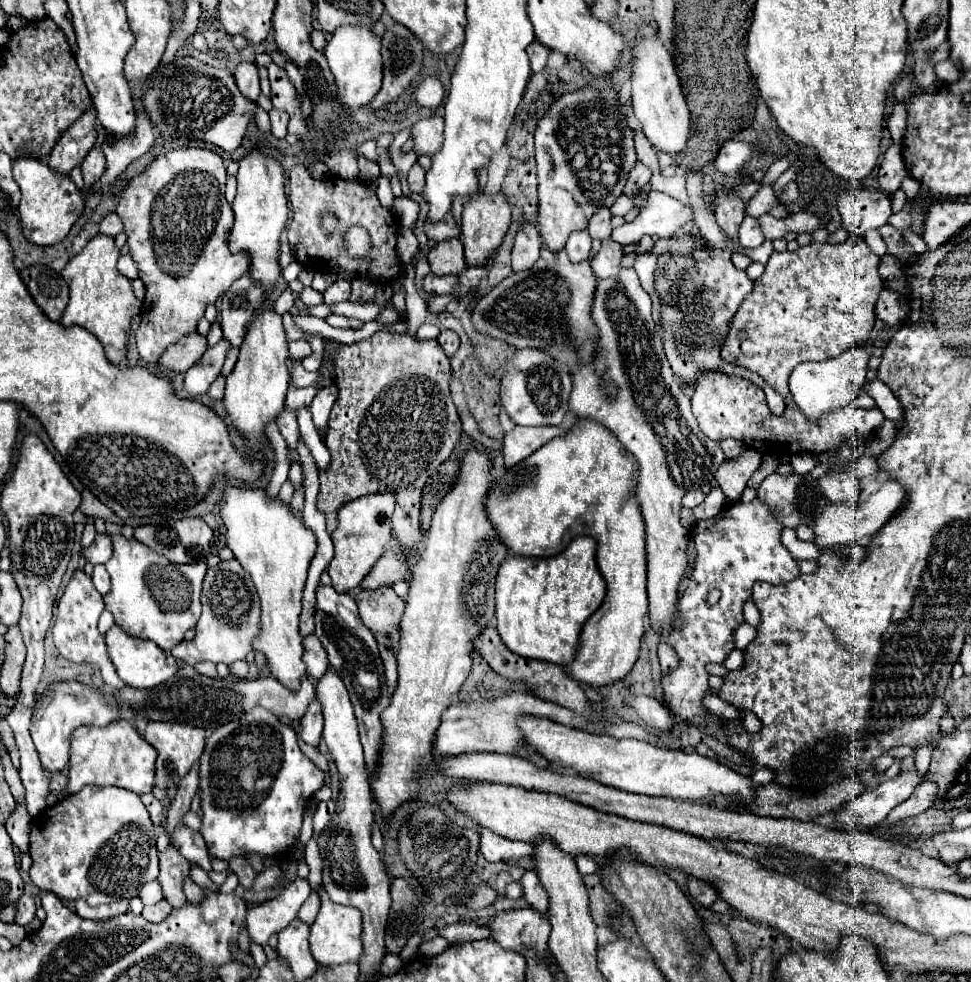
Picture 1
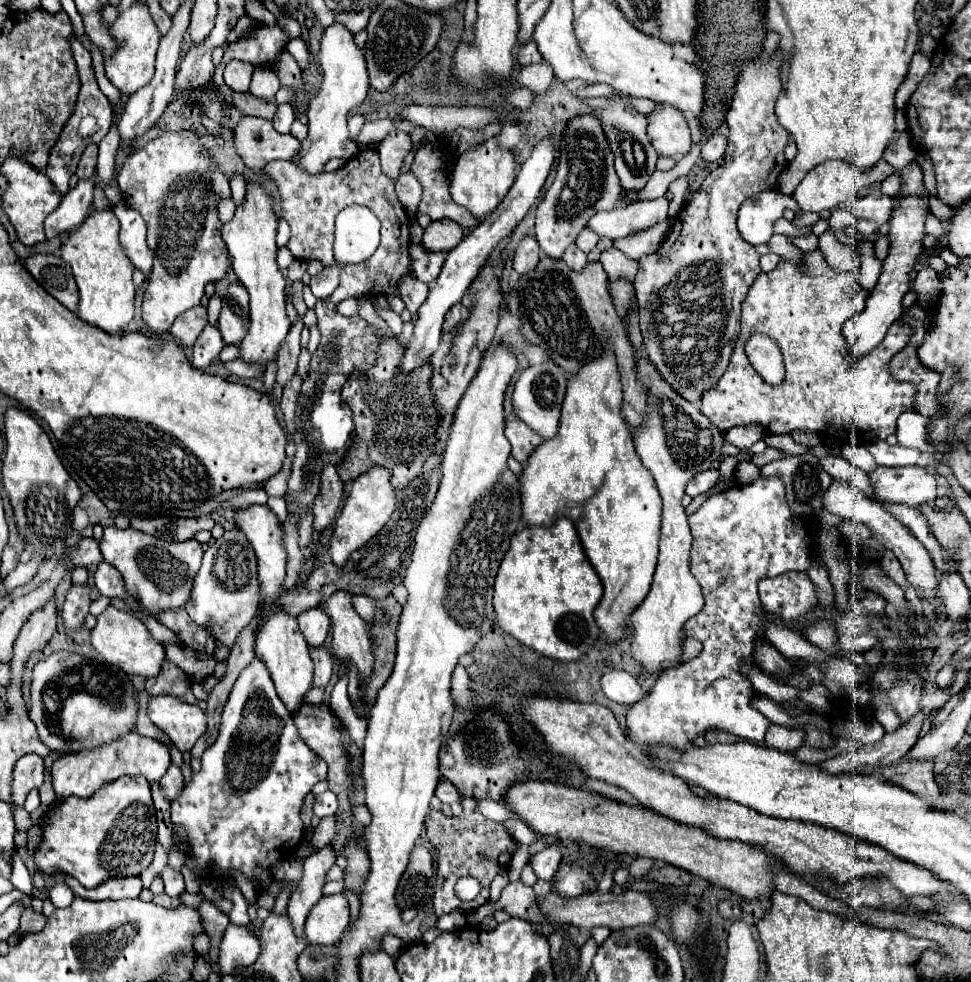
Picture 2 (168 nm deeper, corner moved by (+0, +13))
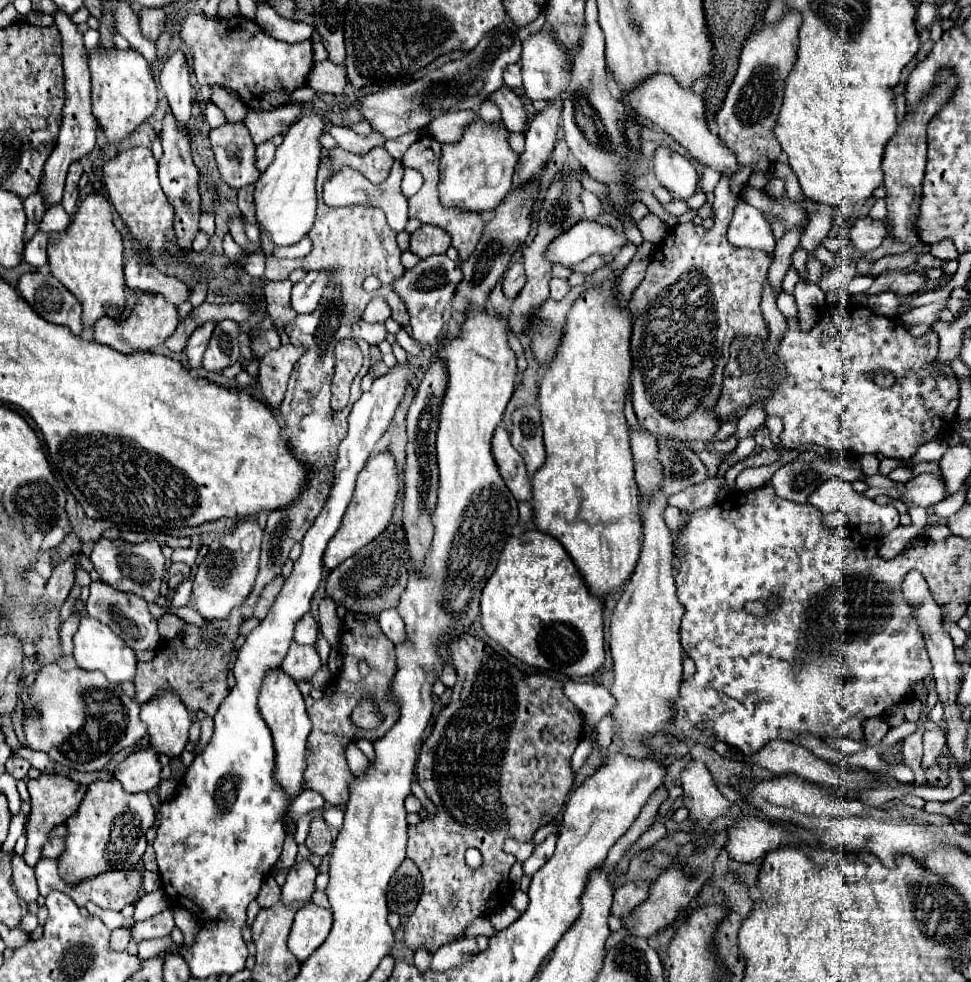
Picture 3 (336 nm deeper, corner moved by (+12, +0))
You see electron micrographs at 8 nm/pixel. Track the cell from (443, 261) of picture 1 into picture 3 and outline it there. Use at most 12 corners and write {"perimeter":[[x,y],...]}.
{"perimeter":[[435,225],[411,235],[411,253],[425,259],[445,253],[451,237]]}

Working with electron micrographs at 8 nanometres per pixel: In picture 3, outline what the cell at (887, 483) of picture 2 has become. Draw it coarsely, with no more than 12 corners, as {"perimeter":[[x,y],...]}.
{"perimeter":[[943,473],[905,483],[905,505],[933,507],[945,499]]}

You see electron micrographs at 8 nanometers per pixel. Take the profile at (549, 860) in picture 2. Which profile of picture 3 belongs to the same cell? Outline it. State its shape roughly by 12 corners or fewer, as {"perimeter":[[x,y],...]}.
{"perimeter":[[557,835],[535,845],[523,865],[525,875],[533,875],[555,851]]}

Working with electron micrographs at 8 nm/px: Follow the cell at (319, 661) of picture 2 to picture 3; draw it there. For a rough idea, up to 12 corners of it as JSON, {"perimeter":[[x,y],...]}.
{"perimeter":[[291,641],[281,669],[311,679],[321,667],[315,647]]}

